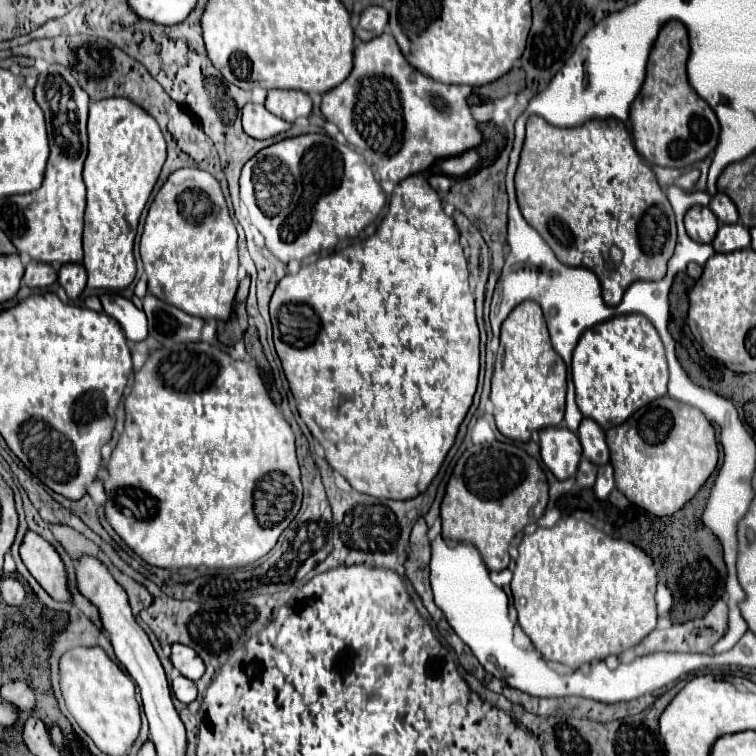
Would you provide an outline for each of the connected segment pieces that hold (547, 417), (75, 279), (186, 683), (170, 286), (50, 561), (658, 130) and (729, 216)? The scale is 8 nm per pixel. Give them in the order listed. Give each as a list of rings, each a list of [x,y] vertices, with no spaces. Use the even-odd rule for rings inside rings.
[[[534,301],[520,303],[506,317],[500,343],[504,345],[504,363],[502,371],[496,371],[492,377],[490,393],[496,427],[504,437],[526,443],[534,431],[562,423],[566,409],[566,365],[552,349],[546,319]]]
[[[66,263],[58,273],[58,283],[64,287],[70,299],[80,297],[86,287],[86,269],[80,263]]]
[[[174,675],[172,691],[182,703],[192,703],[196,699],[196,683],[186,679],[186,677],[182,677],[182,675]]]
[[[194,167],[174,171],[156,193],[140,239],[148,291],[190,315],[226,321],[238,289],[236,239],[238,233],[218,181]]]
[[[28,529],[20,545],[20,557],[30,569],[32,577],[46,589],[52,599],[70,601],[70,593],[66,589],[64,563],[46,539]]]
[[[668,21],[650,53],[648,83],[636,97],[630,109],[632,137],[638,153],[650,163],[660,167],[688,167],[706,159],[718,145],[718,119],[716,113],[694,93],[686,77],[686,61],[690,55],[688,31],[680,21]]]
[[[716,193],[710,201],[710,209],[714,211],[714,215],[718,217],[718,221],[724,223],[738,223],[738,209],[732,203],[732,199],[724,193]]]

